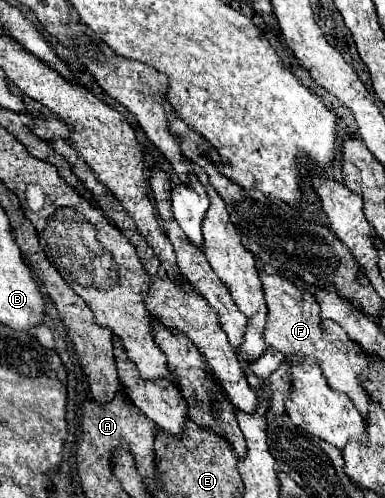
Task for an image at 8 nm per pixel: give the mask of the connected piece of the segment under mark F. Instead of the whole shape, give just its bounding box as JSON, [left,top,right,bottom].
[259,267,369,417]

